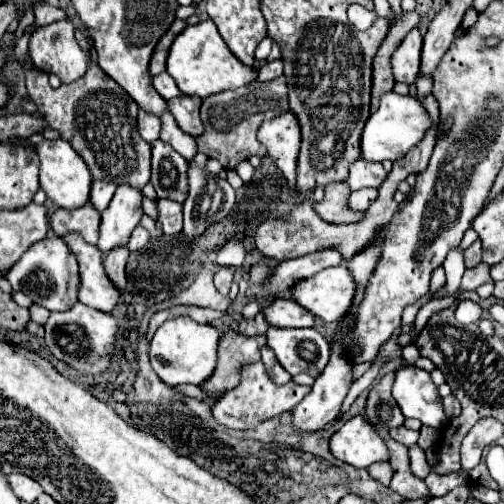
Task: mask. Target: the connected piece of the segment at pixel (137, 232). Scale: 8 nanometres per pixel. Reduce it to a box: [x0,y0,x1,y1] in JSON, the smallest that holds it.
[128,225,150,251]

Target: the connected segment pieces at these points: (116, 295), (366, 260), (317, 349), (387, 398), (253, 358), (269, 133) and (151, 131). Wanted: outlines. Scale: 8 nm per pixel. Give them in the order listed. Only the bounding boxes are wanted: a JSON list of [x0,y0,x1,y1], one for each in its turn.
[[62,235,122,313],[348,235,382,307],[268,326,330,377],[366,373,404,429],[202,333,266,393],[258,111,300,185],[138,109,160,143]]

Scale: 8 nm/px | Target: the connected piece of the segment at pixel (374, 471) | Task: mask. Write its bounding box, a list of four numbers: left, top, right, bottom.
[368,463,392,485]

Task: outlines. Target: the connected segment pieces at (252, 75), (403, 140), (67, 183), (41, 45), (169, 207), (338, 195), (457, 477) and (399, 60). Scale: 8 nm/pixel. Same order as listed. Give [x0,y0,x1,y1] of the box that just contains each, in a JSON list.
[[166,19,258,99],[362,91,434,161],[36,139,92,209],[30,19,88,83],[158,199,182,235],[314,181,364,223],[426,471,470,497],[392,29,422,85]]

